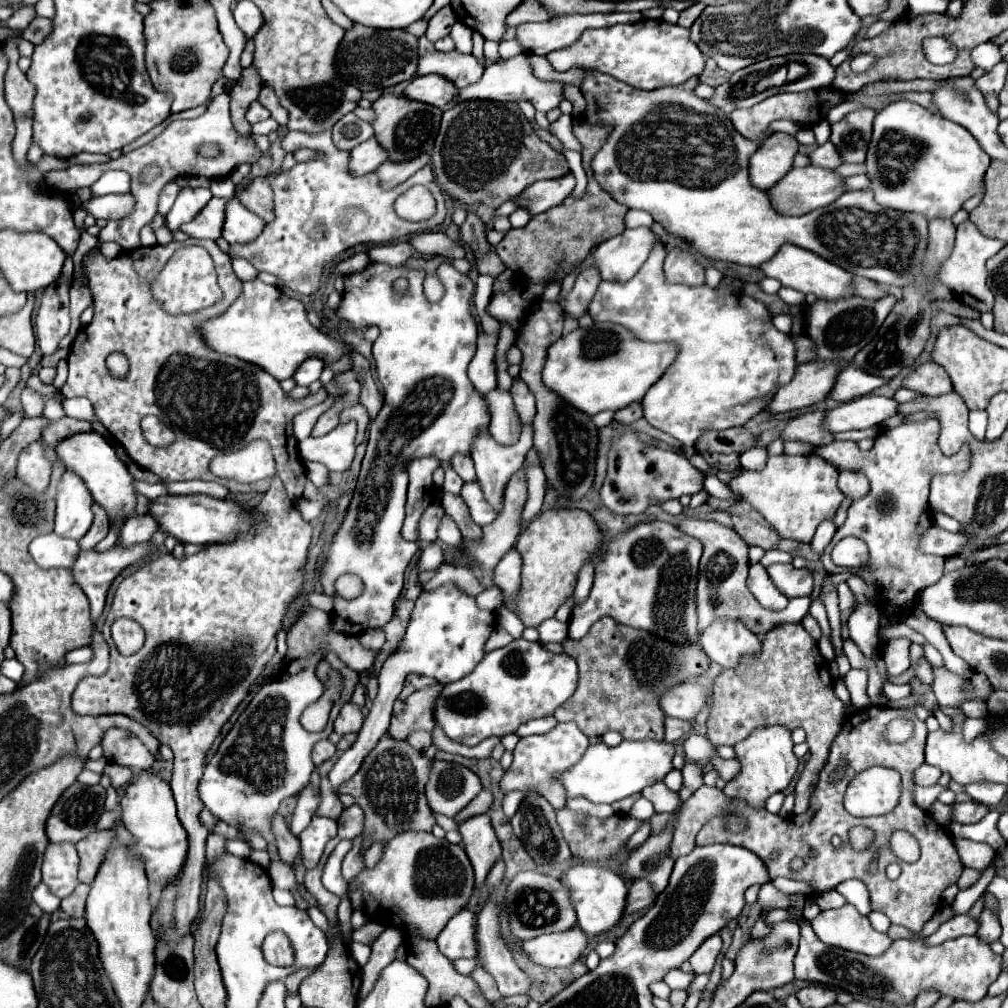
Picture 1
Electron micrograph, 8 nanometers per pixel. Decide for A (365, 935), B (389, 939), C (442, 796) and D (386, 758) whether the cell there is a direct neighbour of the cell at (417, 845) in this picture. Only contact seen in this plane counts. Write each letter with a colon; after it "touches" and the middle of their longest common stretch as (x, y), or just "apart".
A: touches (378, 922)
B: touches (397, 927)
C: apart
D: touches (409, 830)

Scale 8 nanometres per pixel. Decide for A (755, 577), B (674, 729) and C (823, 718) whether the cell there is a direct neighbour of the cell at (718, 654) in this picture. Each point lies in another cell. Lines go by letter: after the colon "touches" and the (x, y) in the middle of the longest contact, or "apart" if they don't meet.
A: apart
B: apart
C: touches (747, 655)

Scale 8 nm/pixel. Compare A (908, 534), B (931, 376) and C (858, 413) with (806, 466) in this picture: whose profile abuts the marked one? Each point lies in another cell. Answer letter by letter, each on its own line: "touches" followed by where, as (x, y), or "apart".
A: touches (827, 461)
B: apart
C: apart

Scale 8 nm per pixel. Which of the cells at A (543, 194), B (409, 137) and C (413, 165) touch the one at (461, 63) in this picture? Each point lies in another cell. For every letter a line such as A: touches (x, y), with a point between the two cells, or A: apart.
A: apart
B: apart
C: apart

